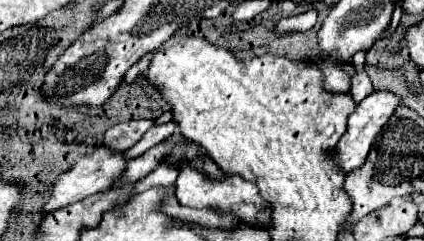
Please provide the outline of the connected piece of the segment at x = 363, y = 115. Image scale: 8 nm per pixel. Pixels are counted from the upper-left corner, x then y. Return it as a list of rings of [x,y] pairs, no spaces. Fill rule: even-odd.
[[[373,91],[369,97],[365,97],[357,105],[357,109],[353,111],[353,115],[349,115],[347,131],[339,139],[339,145],[337,145],[339,165],[343,167],[343,171],[349,173],[349,171],[353,171],[353,169],[357,169],[357,167],[361,167],[365,163],[365,157],[369,155],[369,149],[373,147],[373,141],[375,141],[377,133],[383,129],[383,125],[389,121],[389,117],[395,113],[395,109],[399,105],[401,105],[401,99],[393,91]]]

